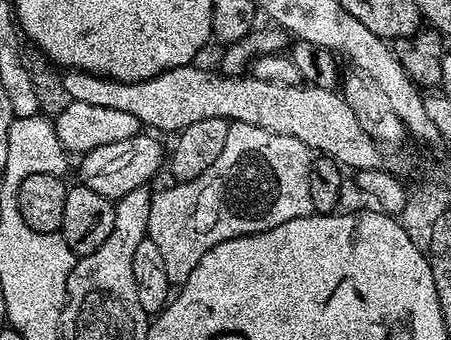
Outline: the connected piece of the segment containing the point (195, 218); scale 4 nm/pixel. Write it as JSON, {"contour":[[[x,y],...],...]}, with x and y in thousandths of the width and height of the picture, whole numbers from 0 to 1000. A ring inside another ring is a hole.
{"contour":[[[510,362],[503,418],[481,474],[461,500],[441,512],[441,524],[384,535],[377,538],[377,553],[337,568],[326,694],[344,712],[344,724],[353,724],[353,747],[361,747],[370,818],[379,829],[412,824],[450,759],[450,747],[459,747],[497,706],[552,694],[561,682],[588,682],[627,653],[696,632],[690,556],[681,550],[694,465],[696,450],[654,400],[603,388],[565,365]]]}

